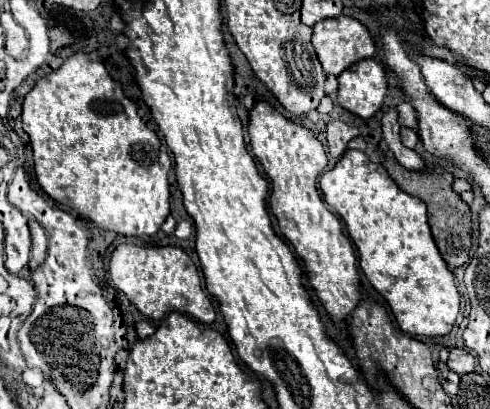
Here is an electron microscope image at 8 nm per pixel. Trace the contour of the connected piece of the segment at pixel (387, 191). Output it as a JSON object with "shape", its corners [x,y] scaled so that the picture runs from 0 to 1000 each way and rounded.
{"shape":[[[708,364],[688,394],[688,403],[655,428],[651,457],[659,467],[663,491],[676,501],[676,511],[704,540],[708,570],[729,604],[733,648],[741,667],[749,672],[753,692],[794,741],[818,809],[827,814],[835,809],[835,819],[867,819],[867,824],[912,819],[937,765],[937,716],[920,658],[912,653],[908,633],[892,614],[888,584],[871,545],[867,496],[855,482],[818,467],[778,399],[761,399],[741,369],[729,364]]]}

